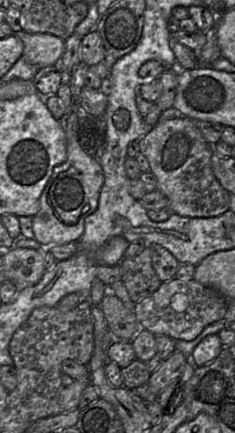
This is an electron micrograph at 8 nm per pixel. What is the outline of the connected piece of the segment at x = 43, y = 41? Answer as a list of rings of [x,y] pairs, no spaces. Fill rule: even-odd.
[[[16,32],[24,44],[22,57],[38,69],[54,65],[62,57],[65,40],[49,33]]]

